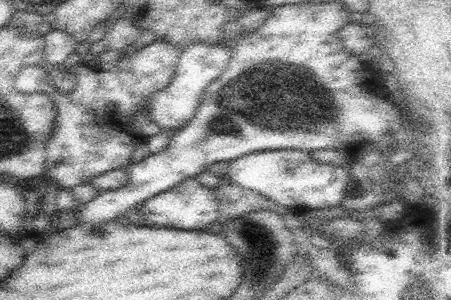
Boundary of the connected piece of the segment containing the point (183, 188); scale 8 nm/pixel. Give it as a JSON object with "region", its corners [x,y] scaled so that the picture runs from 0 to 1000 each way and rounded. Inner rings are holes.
{"region":[[[424,590],[397,610],[390,623],[364,643],[353,643],[326,663],[310,690],[319,730],[344,757],[379,757],[410,770],[457,767],[468,757],[486,723],[486,673],[479,630],[446,617],[439,590]]]}

